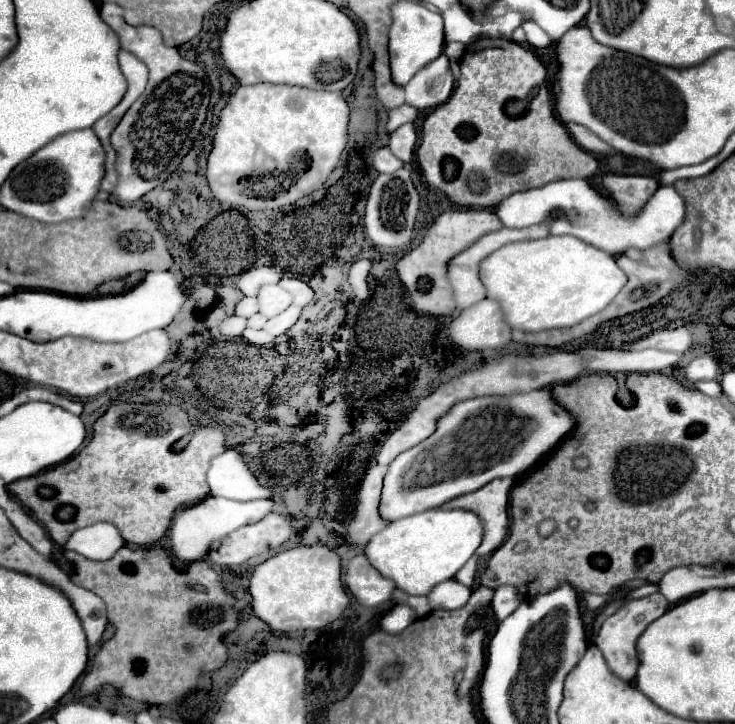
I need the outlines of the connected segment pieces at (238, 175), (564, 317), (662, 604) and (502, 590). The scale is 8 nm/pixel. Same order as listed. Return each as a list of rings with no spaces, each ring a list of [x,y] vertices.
[[[285,84],[239,86],[221,110],[213,136],[213,150],[207,156],[207,178],[215,200],[225,208],[271,210],[295,204],[299,198],[319,190],[337,168],[349,142],[349,106],[341,92],[311,90]]]
[[[547,236],[495,250],[481,264],[481,280],[487,286],[487,298],[499,300],[511,328],[541,332],[575,326],[607,308],[627,284],[627,274],[605,250],[575,236]]]
[[[651,594],[647,598],[641,600],[631,600],[627,604],[623,604],[613,616],[609,616],[601,630],[599,636],[595,640],[595,646],[599,646],[599,650],[603,652],[607,666],[613,670],[613,674],[617,674],[619,678],[633,682],[635,680],[635,670],[639,668],[639,658],[637,658],[637,650],[635,650],[635,642],[639,640],[639,634],[643,634],[643,630],[655,622],[657,618],[661,618],[665,612],[669,610],[669,602],[663,598],[663,594]]]
[[[499,586],[493,596],[493,612],[497,620],[505,620],[511,612],[517,610],[523,596],[515,592],[515,586]]]

